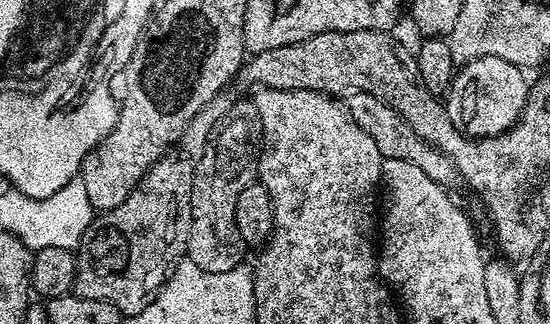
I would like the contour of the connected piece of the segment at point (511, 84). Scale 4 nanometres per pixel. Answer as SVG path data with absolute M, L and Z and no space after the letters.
M483 56L462 64L454 74L444 102L453 126L474 139L497 137L508 131L521 118L529 98L531 85L524 76L523 69L499 57Z

